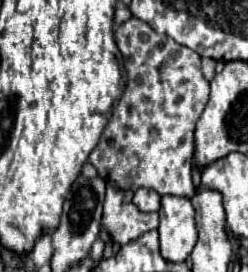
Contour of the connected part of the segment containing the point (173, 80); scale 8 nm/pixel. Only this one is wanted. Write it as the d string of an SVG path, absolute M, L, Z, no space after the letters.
M131 17L115 29L115 43L125 57L125 69L129 75L129 85L117 103L99 145L89 155L89 161L97 167L99 177L107 179L111 185L127 191L137 191L139 187L155 189L159 195L187 195L195 189L191 181L191 155L193 155L193 131L199 115L203 113L209 99L209 81L201 73L201 57L173 41L167 35L155 33L147 23Z

